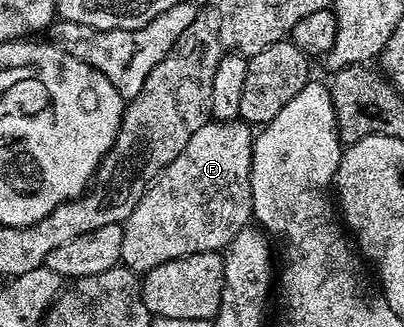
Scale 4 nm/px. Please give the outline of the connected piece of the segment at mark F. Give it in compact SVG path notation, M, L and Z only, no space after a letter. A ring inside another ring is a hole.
M209 121L186 141L186 149L160 170L160 174L144 188L142 201L134 205L134 213L122 226L122 257L120 263L131 271L143 273L171 259L190 253L220 251L252 219L252 144L254 131L243 121L217 123Z

